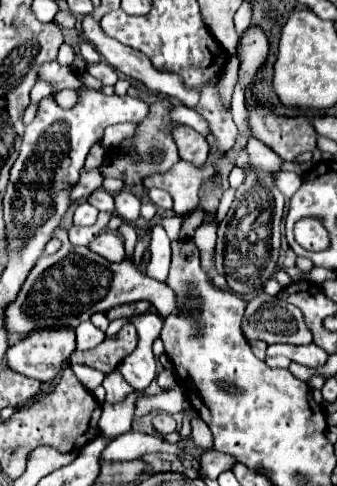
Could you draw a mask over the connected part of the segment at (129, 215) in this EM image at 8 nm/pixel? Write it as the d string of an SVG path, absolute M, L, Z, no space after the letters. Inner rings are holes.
M122 190L114 196L116 200L116 214L126 220L126 222L136 222L140 218L140 200L128 192L128 190Z

